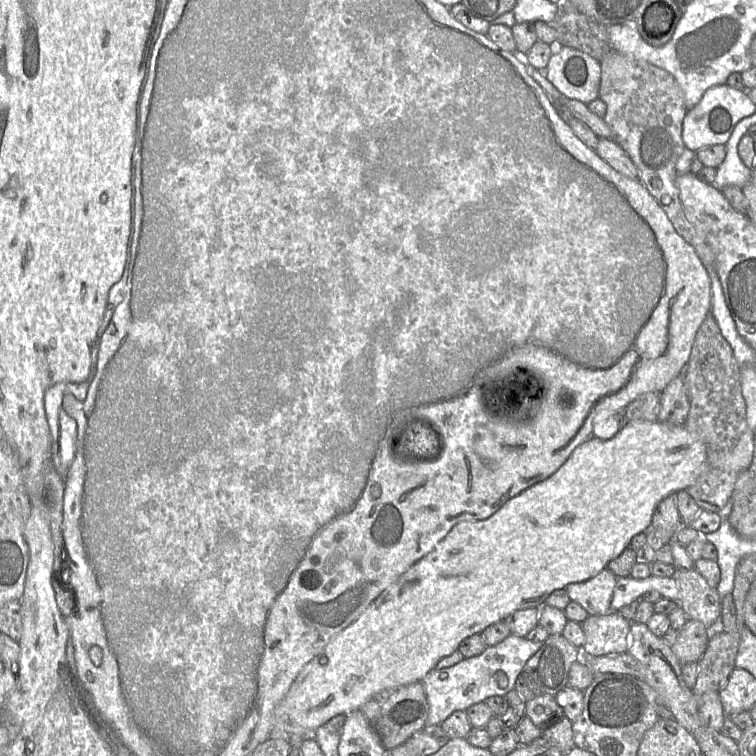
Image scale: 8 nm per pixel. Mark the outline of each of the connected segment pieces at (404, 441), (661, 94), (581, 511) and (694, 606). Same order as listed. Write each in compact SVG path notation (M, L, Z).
M422 421L410 422L394 442L394 448L422 457L435 457L441 445L439 435L431 426Z
M614 49L600 60L599 96L606 104L603 117L617 142L638 169L638 180L666 213L676 232L690 244L708 272L717 273L718 241L712 234L700 236L690 223L681 203L675 179L676 163L686 148L682 139L682 124L687 113L682 90L666 70L645 60L624 55Z
M658 420L630 421L624 423L620 430L608 439L594 436L579 445L552 477L508 501L491 517L457 524L431 553L385 589L354 623L328 643L319 655L304 666L276 707L270 739L284 739L291 747L299 748L304 740L314 739L316 730L334 716L348 715L360 710L368 700L385 690L422 681L427 673L435 668L437 662L456 651L465 638L480 634L485 628L504 620L516 610L546 605L546 599L554 590L564 589L568 584L593 578L629 547L632 537L644 532L651 525L655 508L664 498L680 490L686 490L697 480L704 470L706 458L706 447L698 434L685 425L671 425Z
M675 569L674 577L679 590L679 607L688 619L702 622L710 631L721 626L721 599L716 588L711 587L706 579L695 569Z

